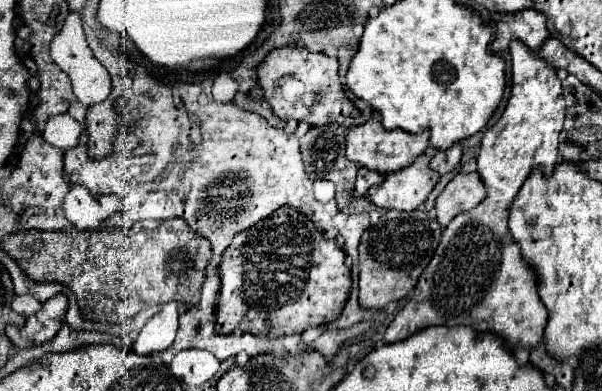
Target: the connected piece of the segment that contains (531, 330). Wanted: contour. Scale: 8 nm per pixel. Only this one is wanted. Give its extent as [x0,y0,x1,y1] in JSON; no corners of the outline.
[384,41,564,349]

